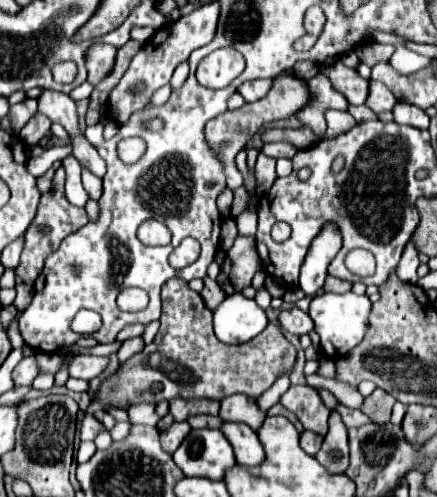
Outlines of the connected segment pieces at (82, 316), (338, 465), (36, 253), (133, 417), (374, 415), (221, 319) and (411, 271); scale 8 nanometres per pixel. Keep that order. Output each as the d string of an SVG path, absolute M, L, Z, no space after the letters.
M80 309L72 321L72 331L80 333L80 335L92 335L100 329L100 315L96 311L88 311L88 309Z
M338 413L330 415L330 429L324 435L322 449L314 455L328 473L344 473L348 467L348 431Z
M62 167L56 169L54 179L52 179L52 189L42 195L40 205L38 205L38 213L24 233L24 249L22 249L22 259L20 259L20 267L16 269L16 275L22 277L24 283L34 285L34 281L42 273L46 257L50 257L60 247L64 237L68 237L70 233L76 233L86 223L88 223L86 209L78 209L78 207L70 205L64 197L64 169Z
M138 403L128 409L128 419L130 423L144 423L144 425L156 425L158 415L156 415L156 405L154 403Z
M376 389L370 397L364 399L360 411L364 415L368 415L374 423L386 423L386 421L390 421L390 413L392 413L394 403L396 403L396 399L390 393Z
M242 293L226 297L214 311L214 333L222 343L246 343L268 325L264 309Z
M412 243L406 245L404 253L402 253L402 259L400 259L400 265L396 269L398 277L402 281L408 281L408 283L416 283L418 281L418 275L416 275L416 269L418 269L420 261L418 261L418 251L414 249Z

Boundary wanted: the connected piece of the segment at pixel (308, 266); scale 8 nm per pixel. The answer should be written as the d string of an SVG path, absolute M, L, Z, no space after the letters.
M326 223L322 227L322 231L316 235L316 239L312 241L308 255L302 263L302 271L300 271L300 289L314 297L326 279L326 269L330 265L330 261L336 257L336 253L342 247L342 235L336 229L334 223Z

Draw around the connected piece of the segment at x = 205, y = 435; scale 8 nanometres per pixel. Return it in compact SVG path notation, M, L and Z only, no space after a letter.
M194 429L186 435L178 451L174 453L176 465L182 469L186 477L206 477L206 479L222 479L224 471L236 463L234 451L226 437L218 429Z

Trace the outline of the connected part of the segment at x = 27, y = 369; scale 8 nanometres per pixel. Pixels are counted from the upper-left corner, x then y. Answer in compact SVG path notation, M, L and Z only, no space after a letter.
M26 357L22 359L14 371L12 371L12 381L14 385L32 385L34 377L38 375L38 365L36 365L36 359L34 357Z

